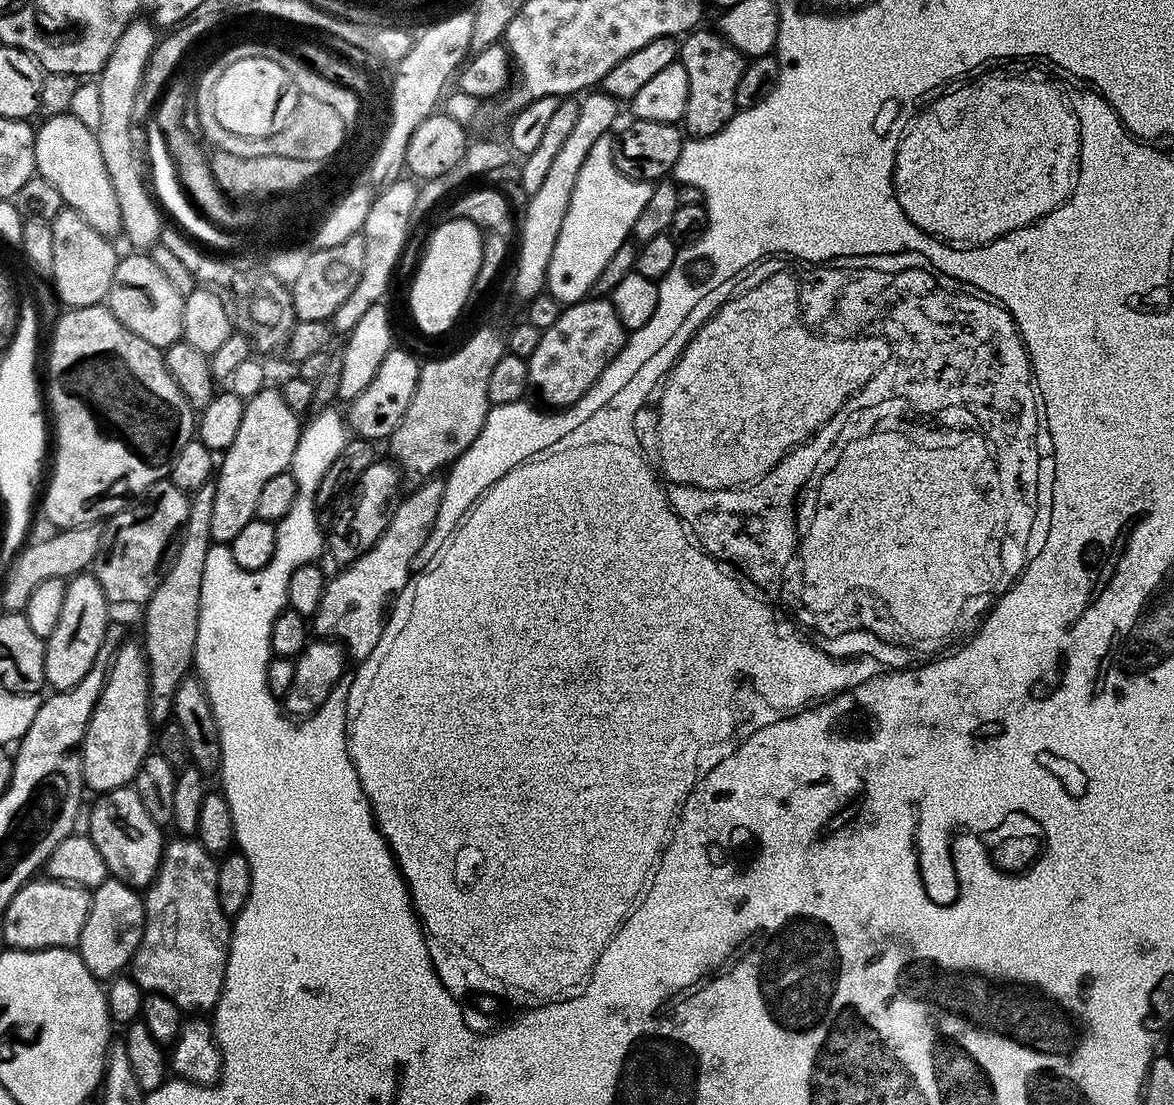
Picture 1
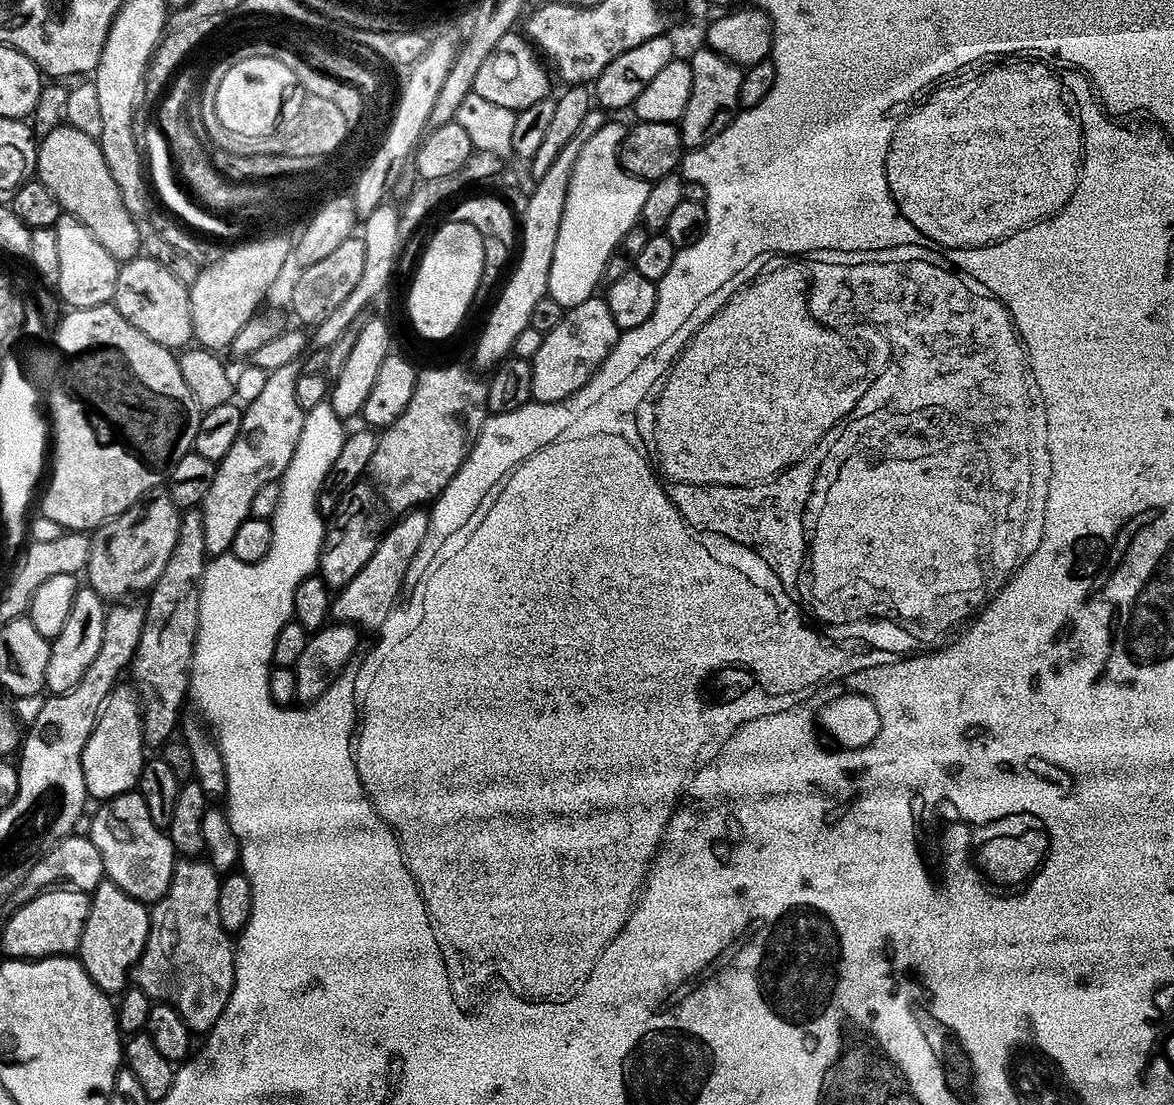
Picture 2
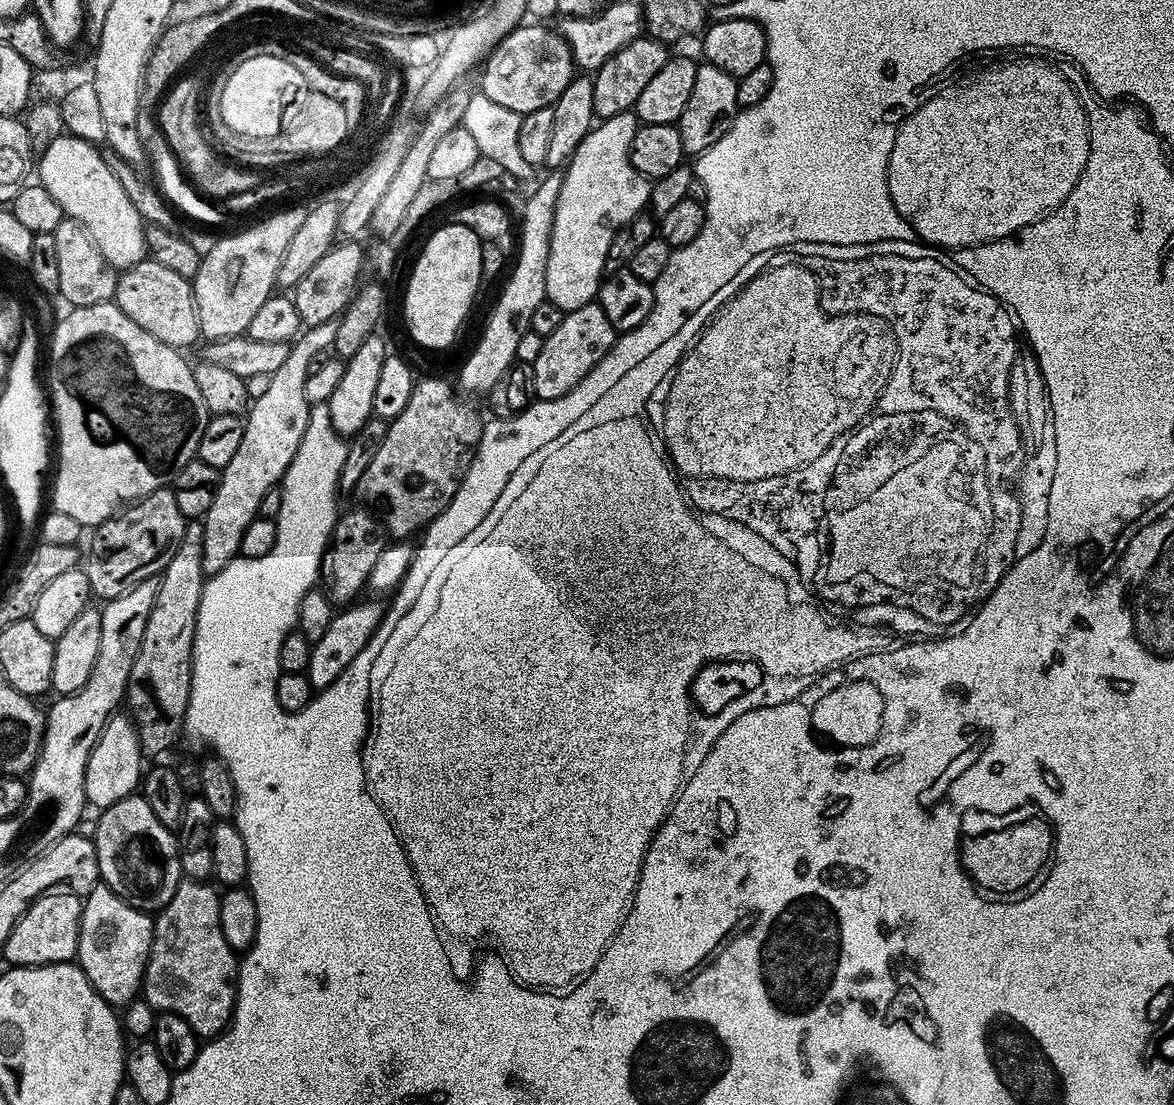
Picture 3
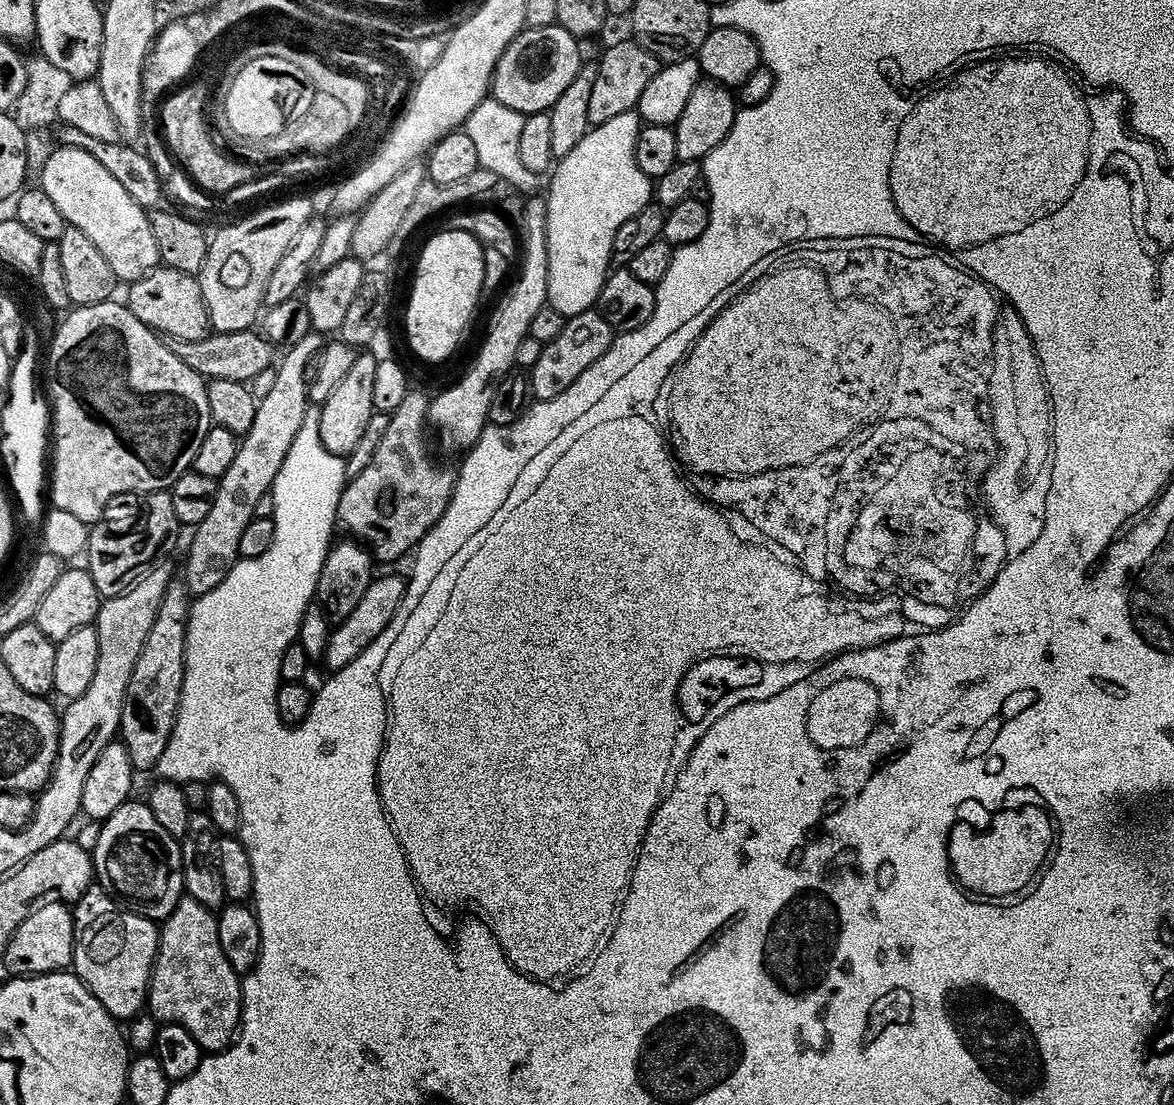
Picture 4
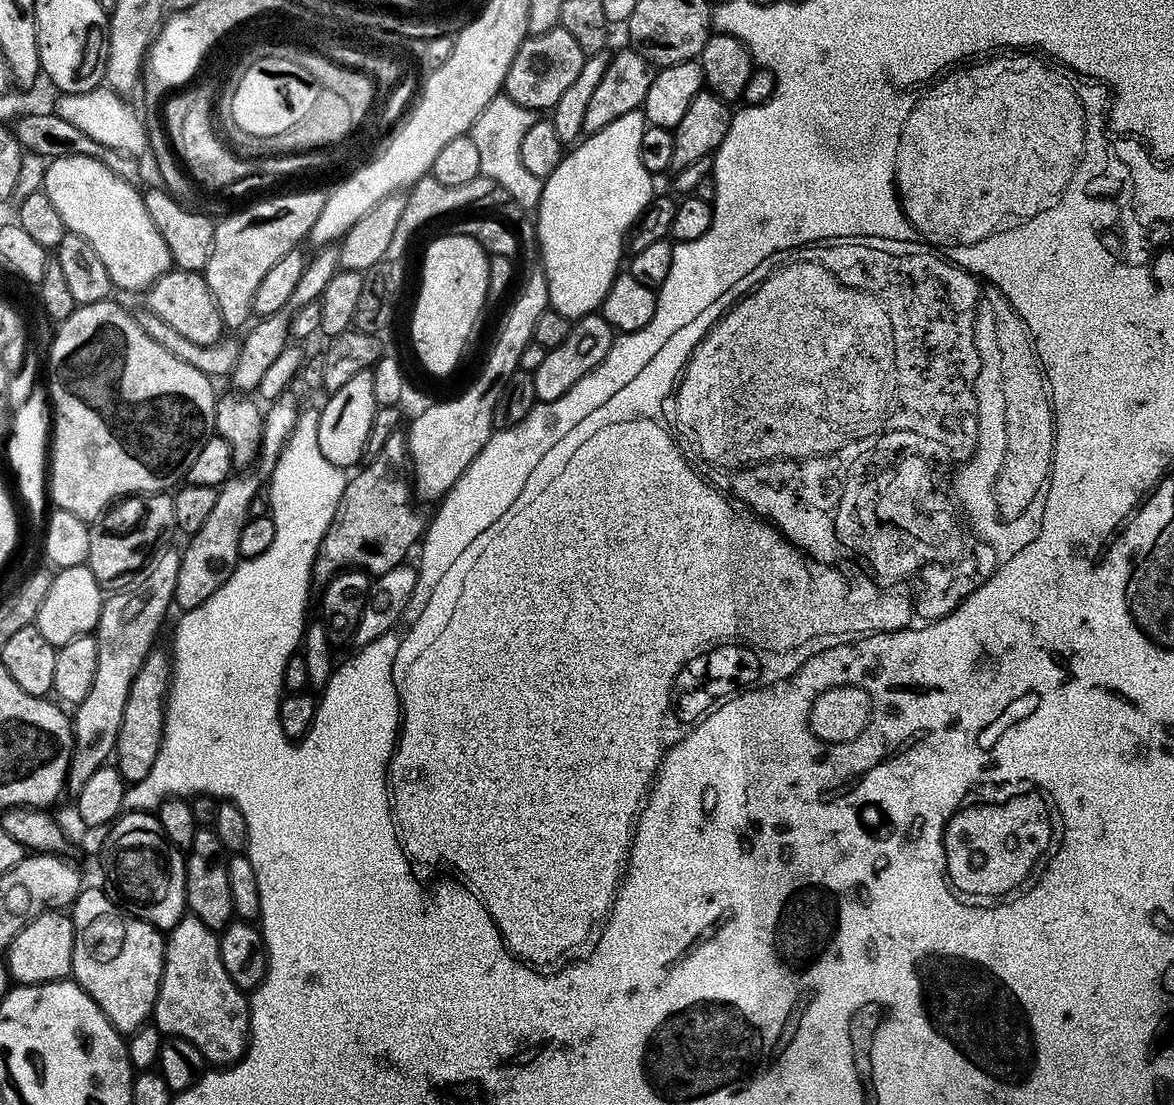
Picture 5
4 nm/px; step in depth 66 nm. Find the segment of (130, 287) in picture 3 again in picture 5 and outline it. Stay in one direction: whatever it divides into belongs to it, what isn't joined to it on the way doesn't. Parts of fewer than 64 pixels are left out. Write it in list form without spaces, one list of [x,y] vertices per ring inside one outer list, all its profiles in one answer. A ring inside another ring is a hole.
[[[173,267],[152,283],[151,288],[147,289],[147,296],[147,311],[170,322],[170,326],[178,330],[178,334],[190,338],[190,342],[198,342],[198,346],[210,346],[225,335],[224,319],[218,310],[218,302],[214,302],[214,294],[210,294],[210,286],[201,273]]]

